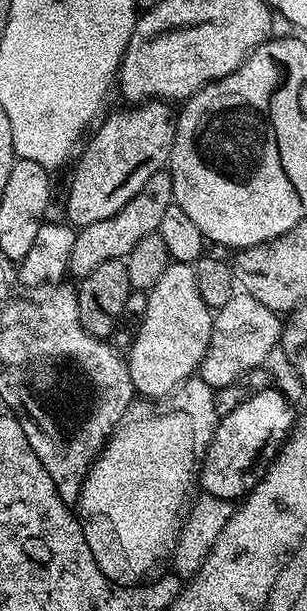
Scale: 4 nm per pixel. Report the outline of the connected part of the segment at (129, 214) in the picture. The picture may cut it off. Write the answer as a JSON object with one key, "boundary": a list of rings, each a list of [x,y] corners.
{"boundary":[[[164,169],[153,173],[153,177],[149,177],[149,181],[141,185],[141,193],[137,193],[137,197],[133,197],[133,201],[129,201],[129,205],[125,205],[113,217],[105,221],[93,221],[93,225],[85,225],[76,230],[72,253],[68,261],[70,274],[82,277],[91,273],[97,265],[104,264],[105,261],[126,260],[133,245],[137,245],[141,237],[149,237],[158,232],[161,216],[165,214],[165,209],[172,207],[174,201],[175,194],[170,170]]]}

